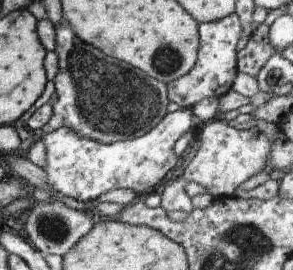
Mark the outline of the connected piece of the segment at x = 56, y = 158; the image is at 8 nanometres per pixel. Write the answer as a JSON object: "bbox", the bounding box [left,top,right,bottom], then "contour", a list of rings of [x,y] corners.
{"bbox":[44,108,195,203],"contour":[[[181,108],[177,112],[167,112],[165,118],[146,135],[116,143],[100,143],[80,137],[74,129],[60,126],[44,137],[48,145],[50,191],[92,203],[115,189],[131,189],[138,196],[147,196],[178,164],[180,158],[174,154],[173,147],[195,121],[190,109]]]}

